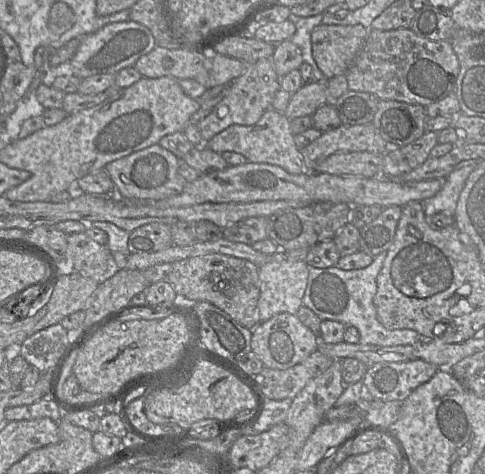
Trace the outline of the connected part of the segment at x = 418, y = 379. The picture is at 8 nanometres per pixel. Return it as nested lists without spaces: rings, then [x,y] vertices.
[[[415,359],[405,362],[380,362],[369,366],[362,382],[370,398],[403,402],[413,390],[429,381],[439,368]]]

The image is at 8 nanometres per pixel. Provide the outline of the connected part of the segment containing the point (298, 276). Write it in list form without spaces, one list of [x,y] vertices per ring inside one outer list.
[[[286,252],[275,253],[272,261],[258,268],[260,295],[258,299],[259,322],[265,322],[279,313],[296,315],[298,309],[303,306],[309,266],[305,261],[286,258]]]

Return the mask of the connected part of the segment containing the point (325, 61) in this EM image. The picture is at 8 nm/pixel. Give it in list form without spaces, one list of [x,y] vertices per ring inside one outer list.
[[[321,23],[311,33],[312,55],[327,79],[346,74],[363,46],[369,30],[361,24]]]

